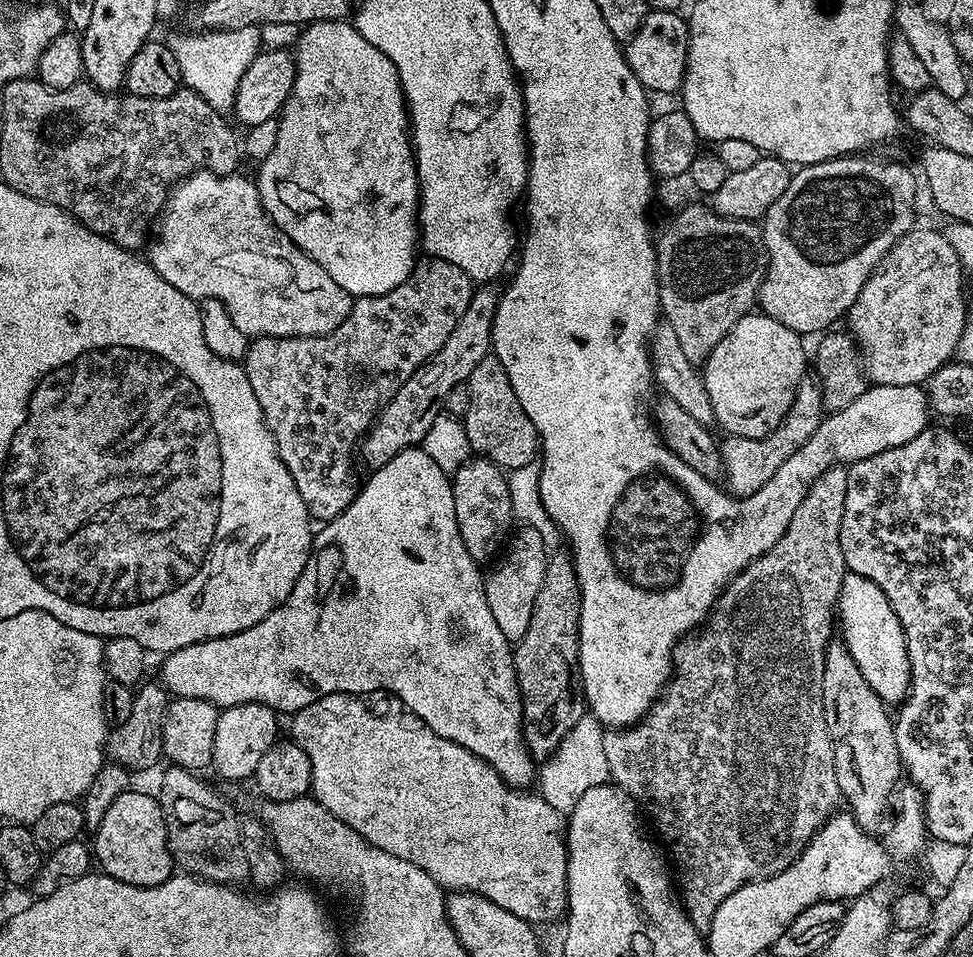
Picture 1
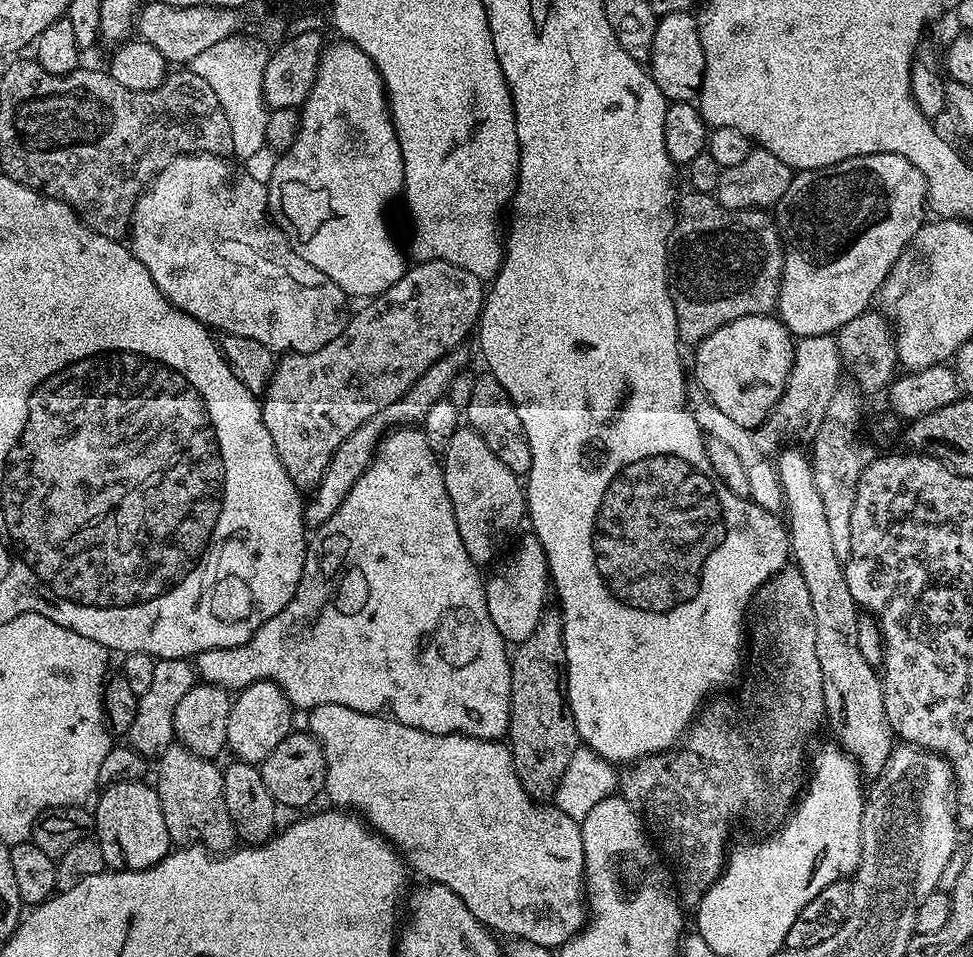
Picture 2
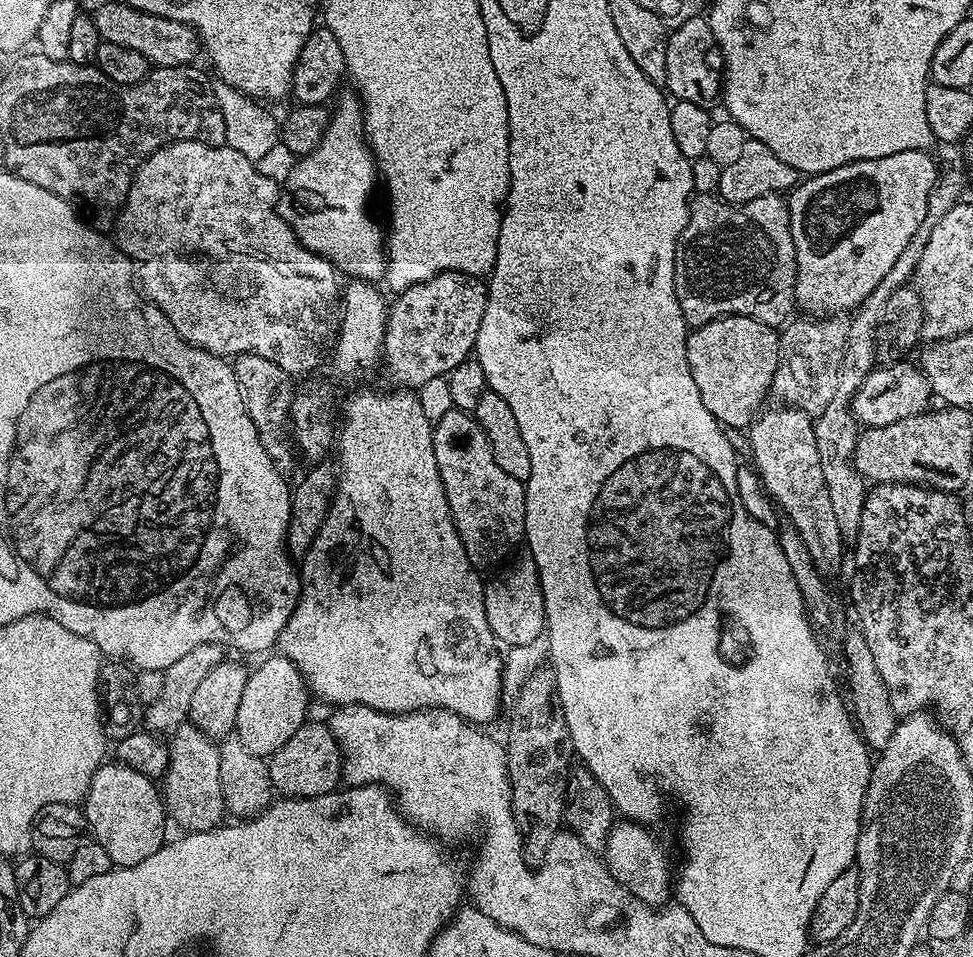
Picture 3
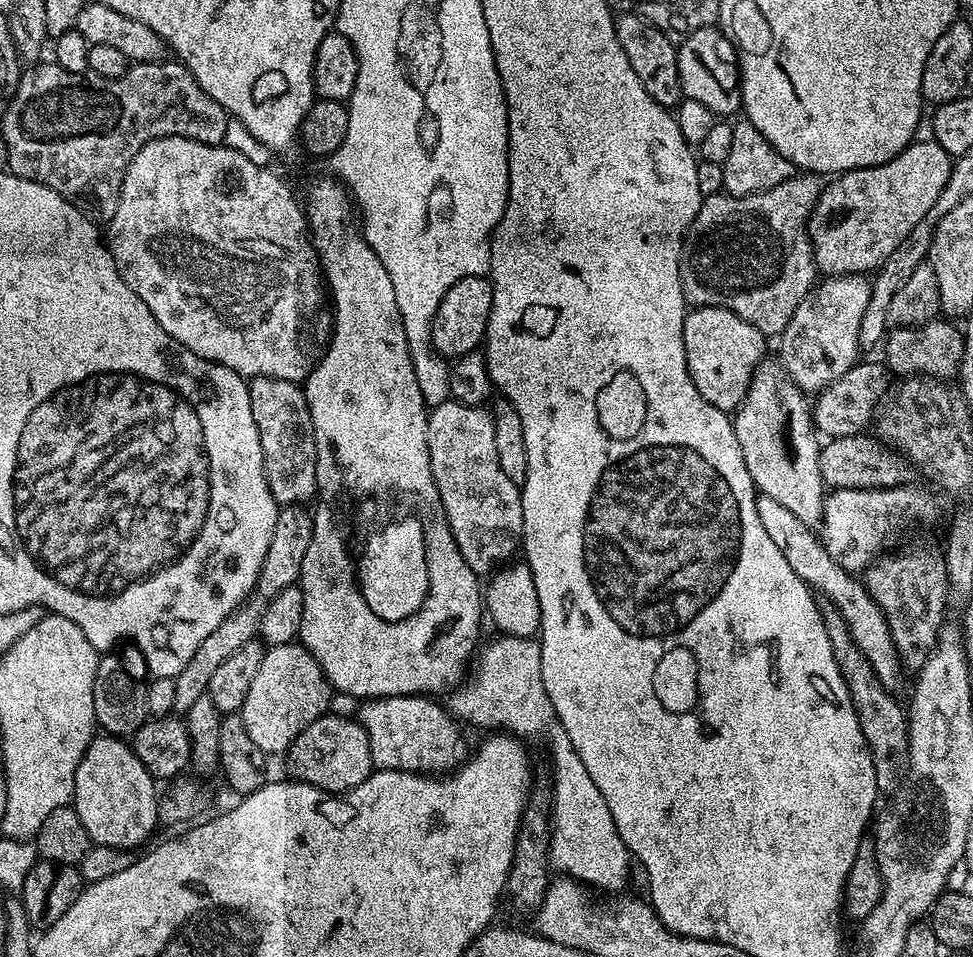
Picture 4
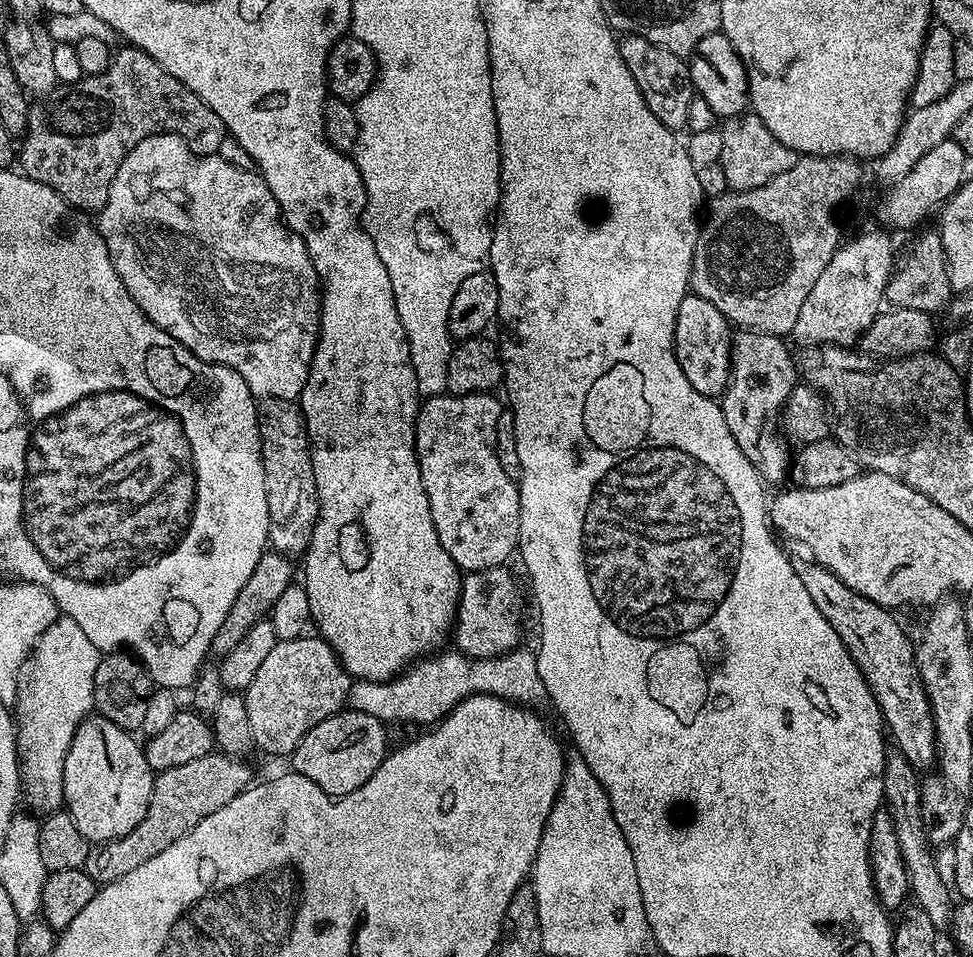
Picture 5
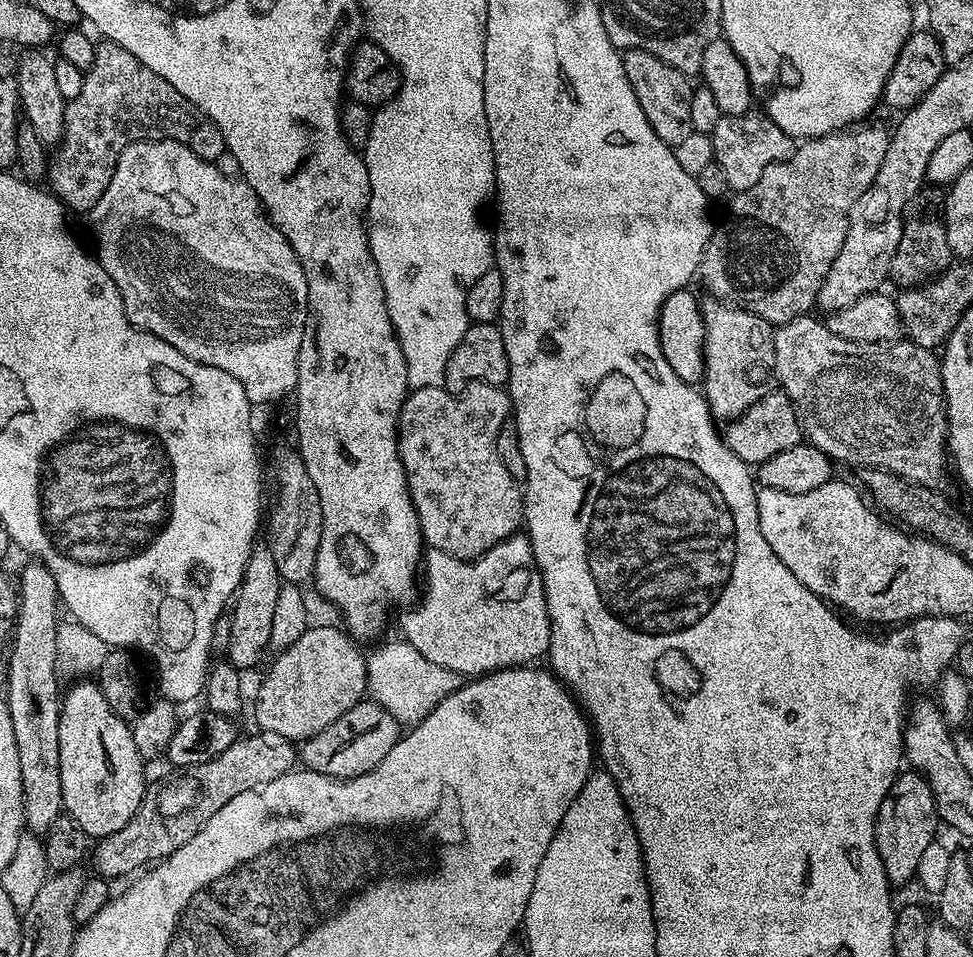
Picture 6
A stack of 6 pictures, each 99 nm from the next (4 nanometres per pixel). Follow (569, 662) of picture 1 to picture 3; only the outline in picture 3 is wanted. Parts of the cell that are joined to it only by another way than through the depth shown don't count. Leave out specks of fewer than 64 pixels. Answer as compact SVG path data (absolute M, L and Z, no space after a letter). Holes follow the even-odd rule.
M551 670L530 674L513 704L516 705L508 718L506 739L508 781L512 783L512 817L520 835L520 845L524 848L524 861L529 866L539 866L546 858L546 850L550 850L550 842L554 842L566 820L570 769L574 764L572 739L558 698L556 675Z

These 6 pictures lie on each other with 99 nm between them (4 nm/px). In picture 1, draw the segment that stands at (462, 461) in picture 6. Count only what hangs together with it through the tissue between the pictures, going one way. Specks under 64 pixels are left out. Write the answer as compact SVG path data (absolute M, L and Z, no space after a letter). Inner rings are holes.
M469 458L451 477L451 482L458 534L462 534L466 550L470 550L470 558L485 562L492 555L495 557L505 547L514 528L507 475L491 460Z

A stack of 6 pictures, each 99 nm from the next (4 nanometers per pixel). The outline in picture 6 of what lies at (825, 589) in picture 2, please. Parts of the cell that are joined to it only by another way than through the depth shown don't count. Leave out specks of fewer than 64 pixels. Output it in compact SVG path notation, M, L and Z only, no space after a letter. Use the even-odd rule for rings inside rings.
M715 298L705 299L702 304L704 313L704 378L702 395L708 402L708 409L720 422L731 422L742 415L754 402L774 390L776 370L776 351L774 350L774 325L758 318L758 314L748 309Z

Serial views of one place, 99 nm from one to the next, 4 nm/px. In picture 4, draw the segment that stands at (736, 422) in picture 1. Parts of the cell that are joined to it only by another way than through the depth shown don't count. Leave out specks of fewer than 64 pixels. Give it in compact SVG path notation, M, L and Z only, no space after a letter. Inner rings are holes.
M693 307L684 318L686 366L698 394L718 410L732 414L746 398L752 375L765 359L766 337L750 322L725 308Z

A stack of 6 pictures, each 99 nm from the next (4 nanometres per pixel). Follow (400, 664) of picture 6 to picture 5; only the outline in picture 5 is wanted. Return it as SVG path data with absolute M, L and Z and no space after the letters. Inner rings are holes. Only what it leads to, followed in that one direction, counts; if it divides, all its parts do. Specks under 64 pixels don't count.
M517 646L500 656L481 660L473 660L459 650L448 651L409 664L391 680L353 679L348 691L347 707L385 722L401 720L404 724L432 726L443 720L450 710L454 710L458 702L471 696L497 696L533 710L539 709L539 704L548 700L546 686L542 686L542 678L538 674L535 651L527 652L524 646Z

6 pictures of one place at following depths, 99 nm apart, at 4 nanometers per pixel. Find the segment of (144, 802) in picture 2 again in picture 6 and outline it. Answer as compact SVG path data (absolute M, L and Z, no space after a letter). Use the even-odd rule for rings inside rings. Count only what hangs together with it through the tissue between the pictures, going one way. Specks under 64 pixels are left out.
M81 679L74 688L65 691L60 705L58 754L62 774L63 811L89 838L109 836L140 808L146 795L144 767L146 761L138 754L129 721L118 718L110 710L110 702L102 694L99 683Z

